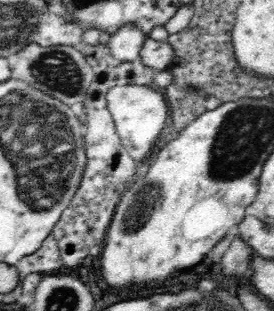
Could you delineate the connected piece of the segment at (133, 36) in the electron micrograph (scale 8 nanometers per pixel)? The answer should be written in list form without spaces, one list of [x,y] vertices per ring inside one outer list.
[[[129,21],[115,33],[111,33],[109,39],[111,54],[127,61],[137,60],[148,37],[149,33],[140,29],[136,21]]]

